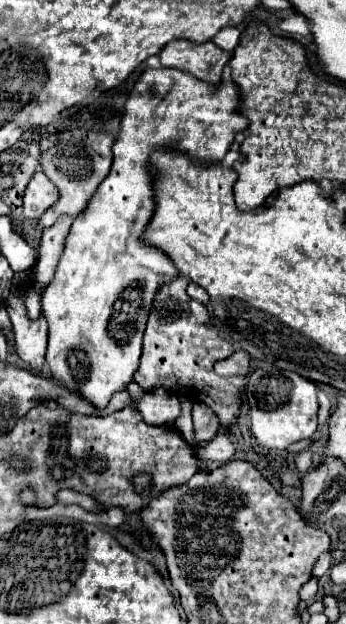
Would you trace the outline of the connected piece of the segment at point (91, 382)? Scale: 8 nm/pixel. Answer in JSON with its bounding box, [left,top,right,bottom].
[41,68,249,408]

